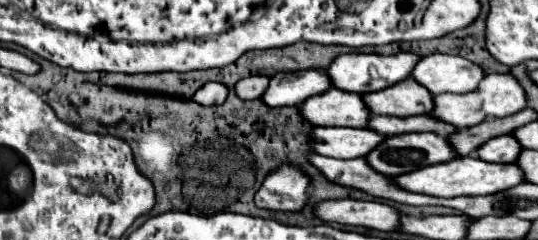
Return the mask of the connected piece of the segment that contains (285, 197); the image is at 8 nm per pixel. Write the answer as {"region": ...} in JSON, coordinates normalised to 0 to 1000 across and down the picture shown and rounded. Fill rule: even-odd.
{"region":[[[519,688],[493,738],[485,788],[474,804],[474,846],[485,854],[489,871],[504,871],[504,879],[559,879],[571,854],[574,771],[578,771],[578,738],[567,729],[556,696]]]}

